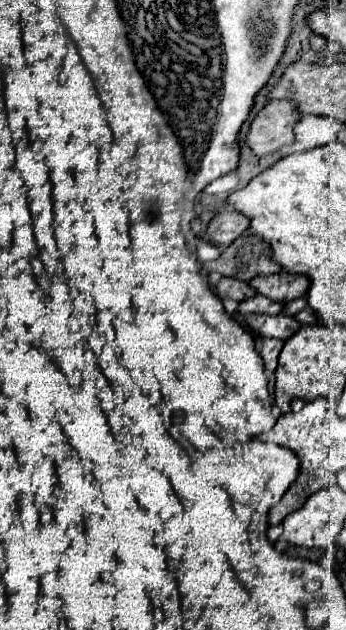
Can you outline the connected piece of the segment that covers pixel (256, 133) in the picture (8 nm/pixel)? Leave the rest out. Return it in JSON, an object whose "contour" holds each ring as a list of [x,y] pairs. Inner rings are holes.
{"contour":[[[269,100],[255,116],[247,132],[247,146],[253,154],[263,156],[279,150],[283,144],[293,144],[293,124],[299,118],[295,104],[287,100]]]}

